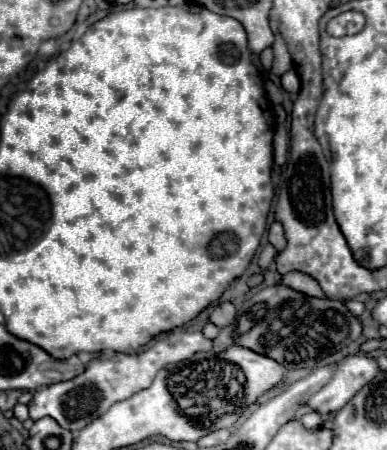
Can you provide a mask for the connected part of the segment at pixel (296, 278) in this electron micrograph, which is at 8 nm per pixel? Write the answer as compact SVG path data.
M286 273L282 277L282 285L294 289L294 291L302 291L304 295L310 295L310 297L318 297L318 299L324 299L324 293L322 289L318 287L318 283L308 277L308 275L302 275L302 273Z

